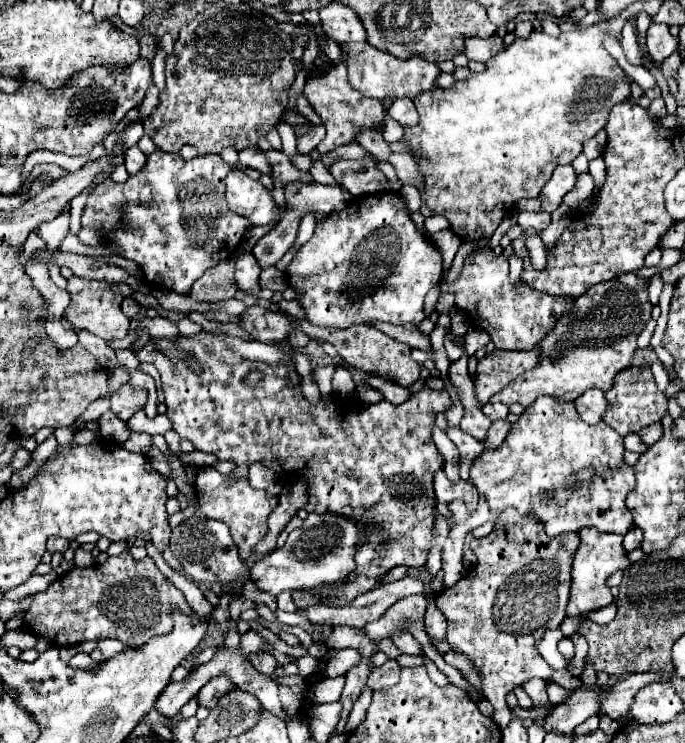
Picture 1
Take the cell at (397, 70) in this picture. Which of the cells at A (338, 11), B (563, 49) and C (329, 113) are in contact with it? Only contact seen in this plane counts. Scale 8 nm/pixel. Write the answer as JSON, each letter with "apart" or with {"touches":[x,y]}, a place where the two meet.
{"A":{"touches":[354,42]},"B":{"touches":[425,91]},"C":{"touches":[354,87]}}

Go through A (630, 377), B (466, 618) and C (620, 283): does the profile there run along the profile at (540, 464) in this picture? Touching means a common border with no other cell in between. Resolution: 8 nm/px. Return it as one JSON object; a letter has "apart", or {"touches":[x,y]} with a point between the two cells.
{"A":{"touches":[612,428]},"B":{"touches":[540,519]},"C":{"touches":[551,398]}}

